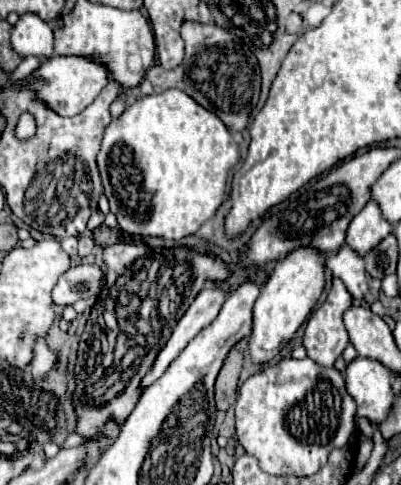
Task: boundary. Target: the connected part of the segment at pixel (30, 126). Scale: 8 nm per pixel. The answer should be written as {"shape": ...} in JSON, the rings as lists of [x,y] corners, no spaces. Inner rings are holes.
{"shape":[[[25,113],[17,123],[17,137],[19,139],[29,139],[29,137],[33,137],[33,133],[35,133],[35,121],[29,113]]]}

